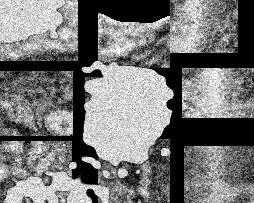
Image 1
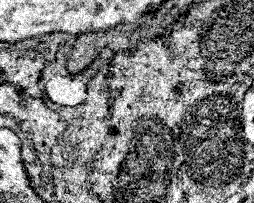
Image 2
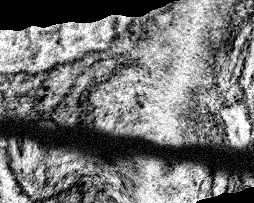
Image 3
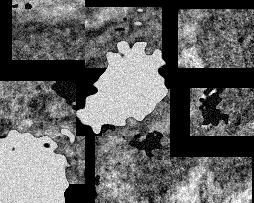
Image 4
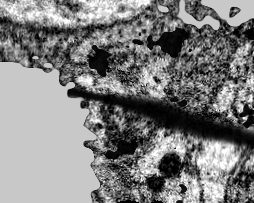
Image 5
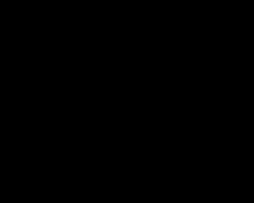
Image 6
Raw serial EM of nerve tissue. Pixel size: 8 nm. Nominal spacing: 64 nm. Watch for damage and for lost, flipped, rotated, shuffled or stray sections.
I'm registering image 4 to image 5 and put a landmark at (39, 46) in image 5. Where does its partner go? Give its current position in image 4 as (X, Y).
(74, 33)

